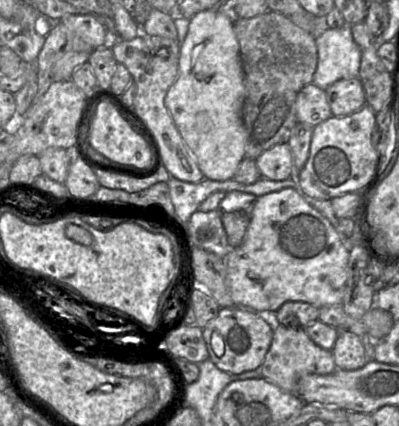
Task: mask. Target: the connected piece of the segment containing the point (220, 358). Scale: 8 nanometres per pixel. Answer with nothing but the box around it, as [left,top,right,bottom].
[202,307,274,374]

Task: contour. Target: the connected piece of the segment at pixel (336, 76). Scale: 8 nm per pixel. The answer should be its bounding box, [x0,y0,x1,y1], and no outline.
[312,25,361,91]

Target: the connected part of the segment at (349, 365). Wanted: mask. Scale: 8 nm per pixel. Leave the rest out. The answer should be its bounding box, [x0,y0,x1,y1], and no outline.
[331,330,367,370]

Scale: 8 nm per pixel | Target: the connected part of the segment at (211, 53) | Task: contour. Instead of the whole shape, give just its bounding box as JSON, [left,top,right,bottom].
[164,9,245,182]

